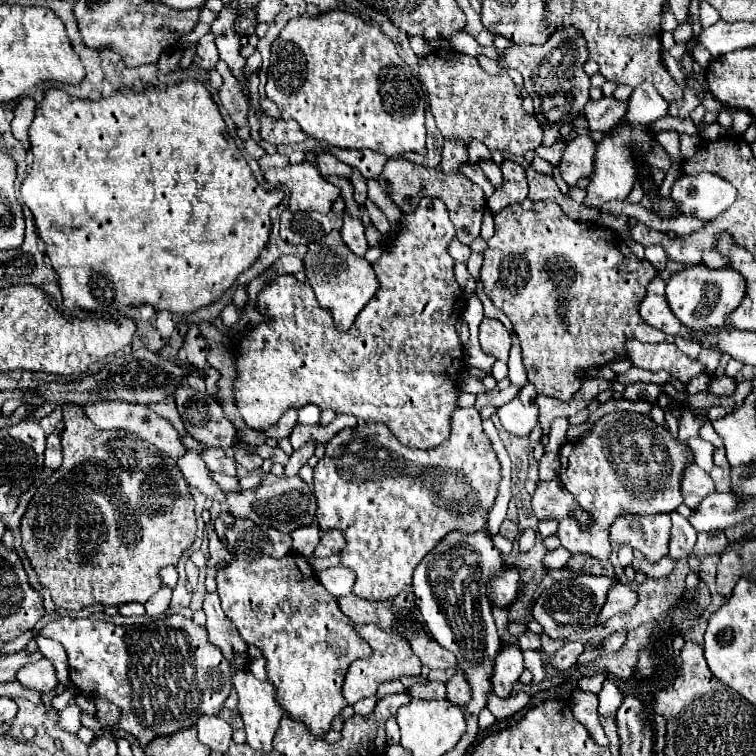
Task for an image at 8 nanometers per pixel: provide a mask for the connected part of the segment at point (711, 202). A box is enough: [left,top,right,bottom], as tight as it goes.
[671,175,737,219]

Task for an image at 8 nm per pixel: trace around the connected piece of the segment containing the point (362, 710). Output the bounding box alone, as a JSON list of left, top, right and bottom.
[353,697,377,715]

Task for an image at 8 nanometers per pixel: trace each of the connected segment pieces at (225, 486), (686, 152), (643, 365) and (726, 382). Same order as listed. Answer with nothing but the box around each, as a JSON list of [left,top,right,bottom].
[[209,471,239,491],[680,134,698,160],[625,339,705,385],[709,375,735,396]]

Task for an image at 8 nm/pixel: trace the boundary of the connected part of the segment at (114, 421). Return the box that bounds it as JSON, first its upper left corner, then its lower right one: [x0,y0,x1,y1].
[85,401,185,459]

